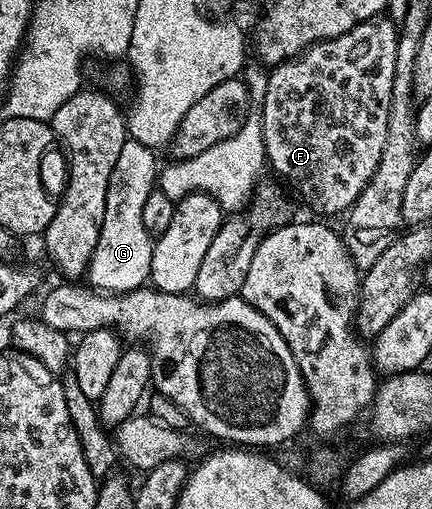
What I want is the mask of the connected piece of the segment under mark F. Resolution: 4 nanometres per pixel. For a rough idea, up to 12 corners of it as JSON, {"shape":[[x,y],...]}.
{"shape":[[380,16],[268,73],[267,166],[319,214],[385,148],[398,47]]}

